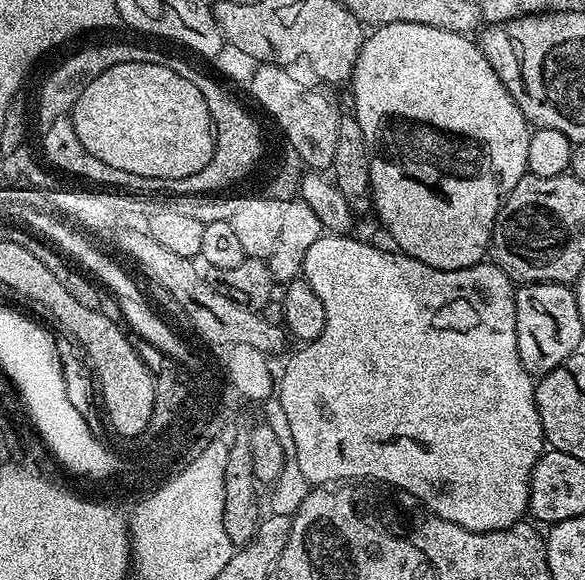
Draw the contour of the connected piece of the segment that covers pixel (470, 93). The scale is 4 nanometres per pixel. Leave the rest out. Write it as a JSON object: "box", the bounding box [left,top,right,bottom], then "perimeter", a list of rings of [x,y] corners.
{"box":[351,22,531,270],"perimeter":[[[399,22],[398,24],[382,24],[374,27],[372,31],[366,35],[365,44],[361,47],[359,58],[353,67],[353,74],[351,77],[351,85],[353,84],[353,108],[352,111],[357,117],[359,126],[363,130],[363,138],[365,145],[369,147],[369,190],[371,193],[371,208],[377,216],[381,219],[383,227],[389,231],[389,236],[394,240],[396,247],[404,252],[406,256],[415,258],[419,262],[423,262],[427,266],[435,266],[439,270],[459,270],[460,268],[469,268],[473,264],[480,264],[486,259],[487,253],[491,248],[491,241],[493,239],[493,227],[497,221],[497,215],[501,213],[501,206],[505,199],[511,194],[511,190],[515,190],[515,186],[527,175],[527,146],[529,145],[529,138],[531,135],[531,125],[525,119],[525,115],[521,113],[521,108],[513,100],[513,95],[506,88],[505,83],[499,78],[499,74],[493,68],[493,64],[481,52],[480,43],[469,41],[468,35],[460,32],[448,32],[447,30],[439,30],[435,26],[423,26],[422,24],[412,24],[411,22]]]}

